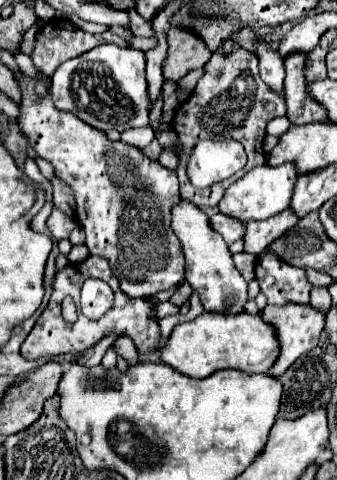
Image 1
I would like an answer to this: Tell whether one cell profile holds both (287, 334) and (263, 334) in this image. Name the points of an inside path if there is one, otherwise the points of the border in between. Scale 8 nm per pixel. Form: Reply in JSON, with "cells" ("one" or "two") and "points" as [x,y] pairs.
{"cells":"two","points":[[260,315],[262,320],[265,320],[266,324],[272,326],[275,330],[279,344],[278,358],[276,358],[276,361],[267,373]]}

